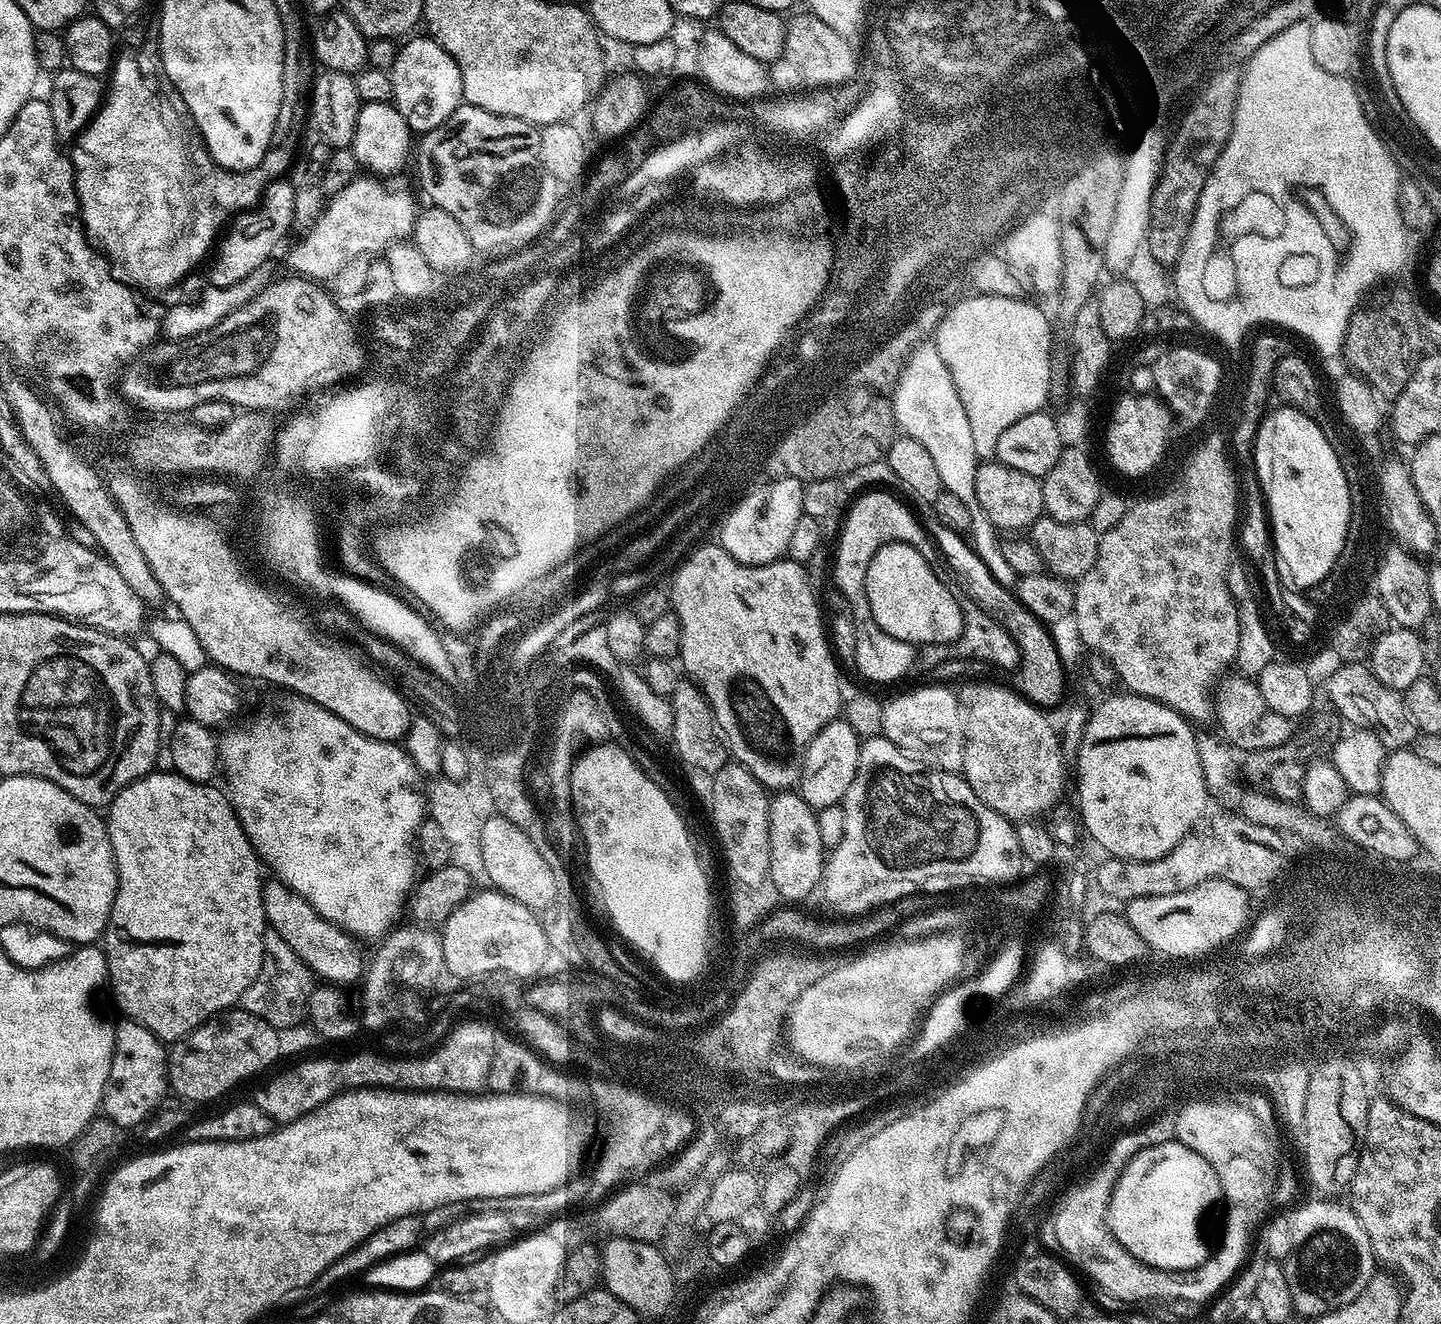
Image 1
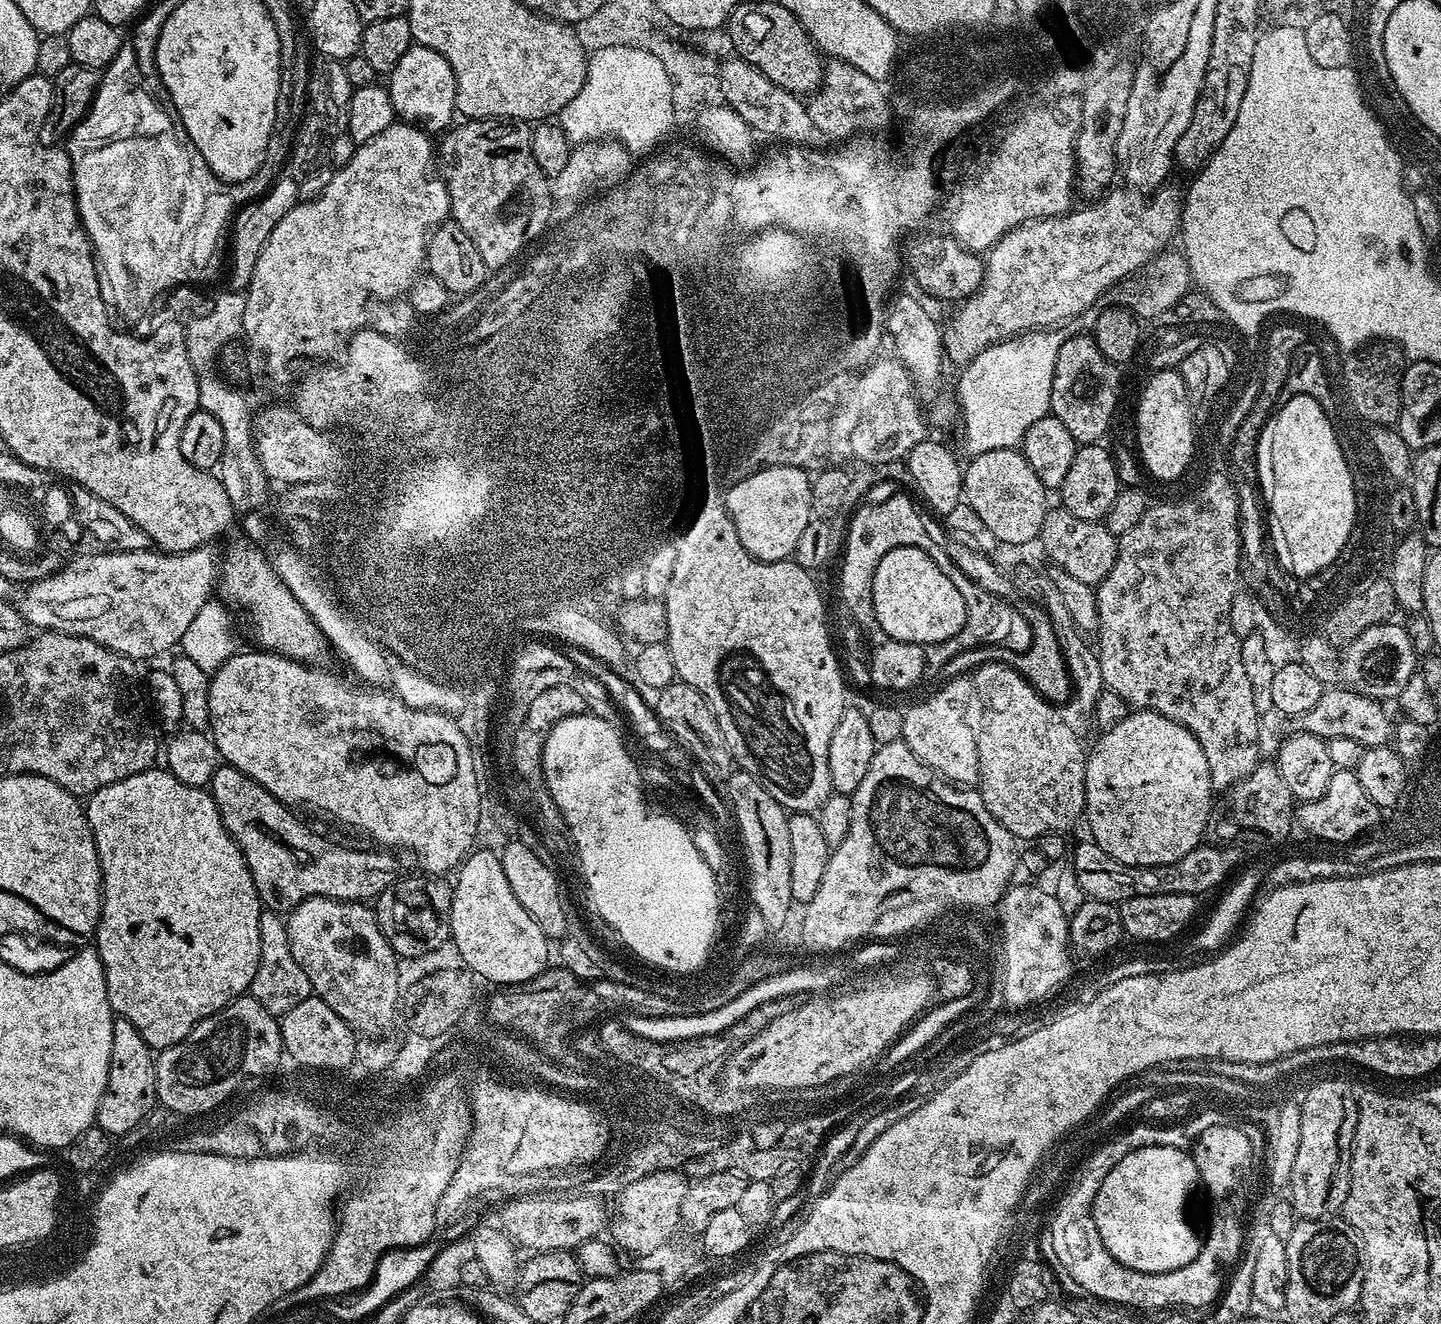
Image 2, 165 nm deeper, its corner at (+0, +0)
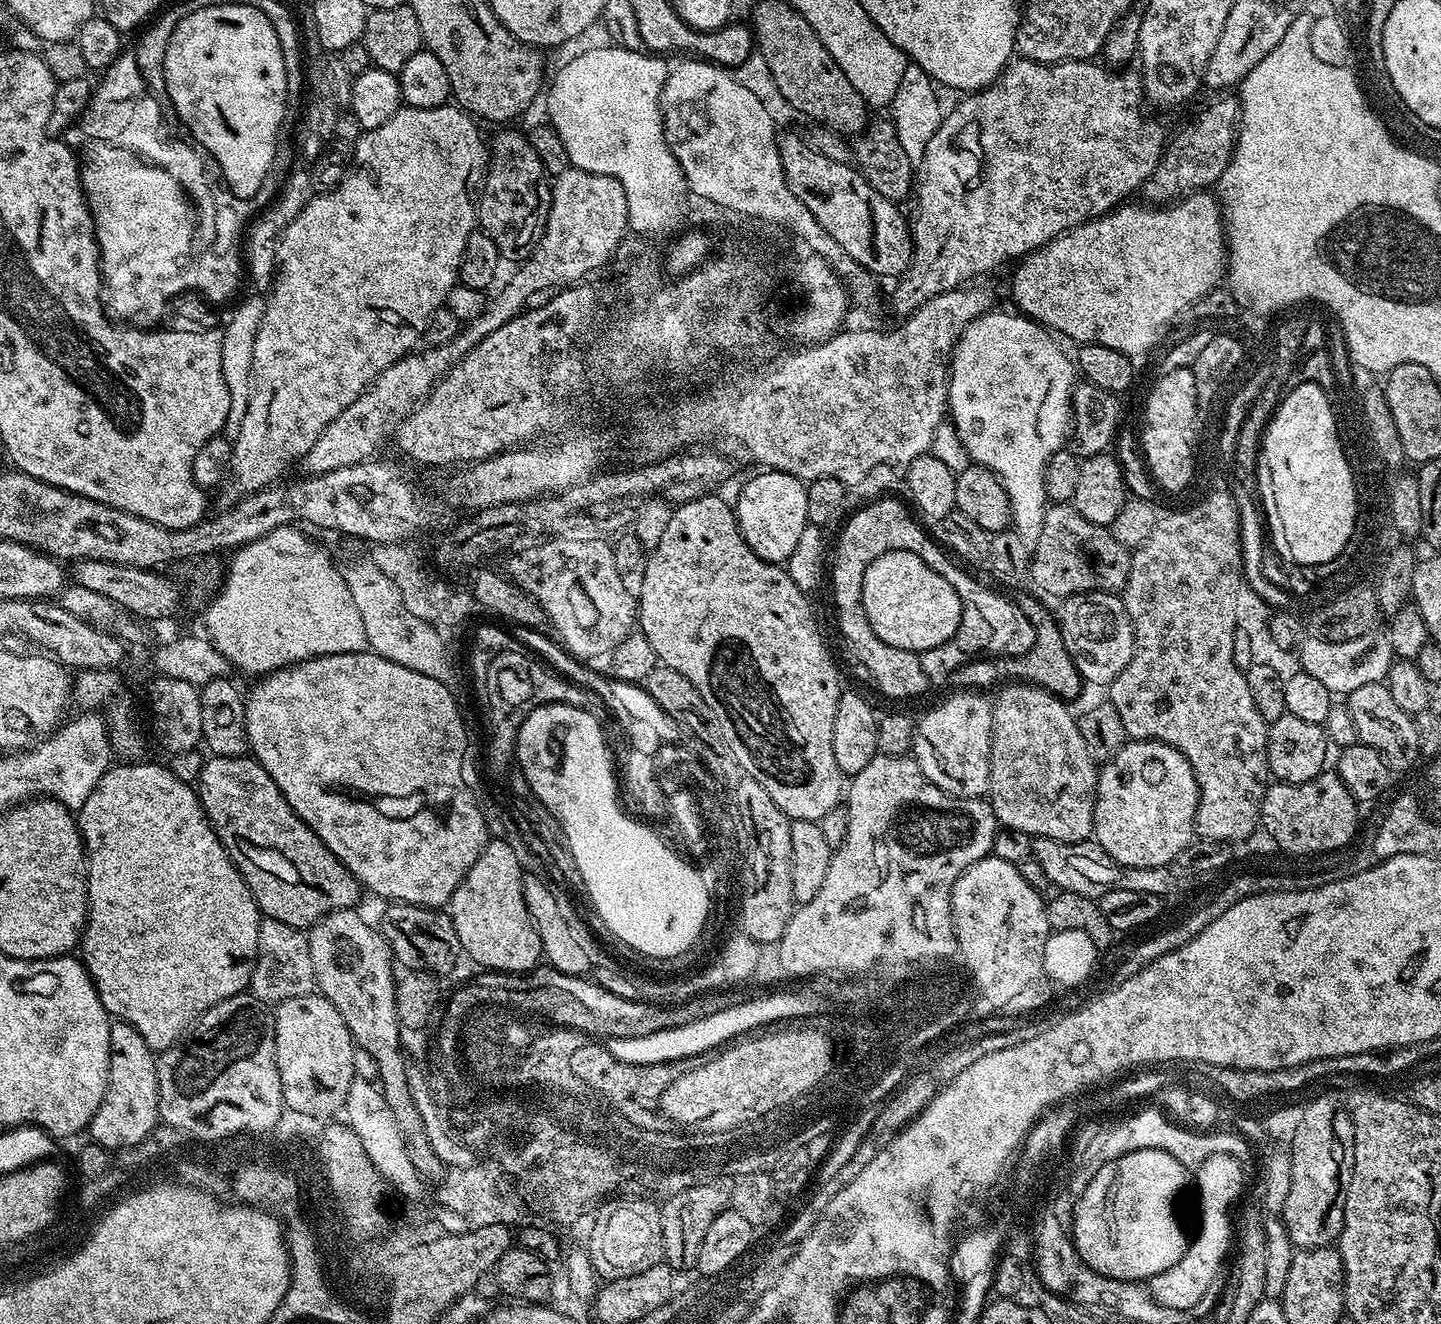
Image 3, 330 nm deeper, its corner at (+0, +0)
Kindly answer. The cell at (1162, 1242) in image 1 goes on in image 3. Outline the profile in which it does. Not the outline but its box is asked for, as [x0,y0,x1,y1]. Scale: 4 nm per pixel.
[1070,1150,1190,1282]

